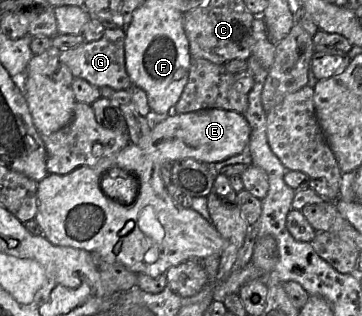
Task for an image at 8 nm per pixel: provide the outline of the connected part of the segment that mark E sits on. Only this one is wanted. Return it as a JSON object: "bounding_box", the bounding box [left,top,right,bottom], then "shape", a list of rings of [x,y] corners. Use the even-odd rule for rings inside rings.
{"bounding_box":[34,108,249,278],"shape":[[[213,108],[168,116],[151,129],[146,146],[129,143],[95,166],[81,166],[65,175],[49,173],[37,183],[38,207],[34,220],[43,230],[47,240],[54,245],[83,249],[107,263],[120,264],[136,274],[147,274],[154,278],[184,261],[201,261],[212,255],[220,255],[225,244],[222,236],[212,222],[207,221],[200,213],[174,202],[162,182],[160,167],[165,162],[180,159],[195,159],[203,163],[223,161],[245,150],[249,137],[248,121],[241,113],[235,111]],[[114,168],[131,172],[138,181],[137,195],[131,203],[126,203],[127,200],[119,188],[105,182],[111,174],[110,170]]]}

